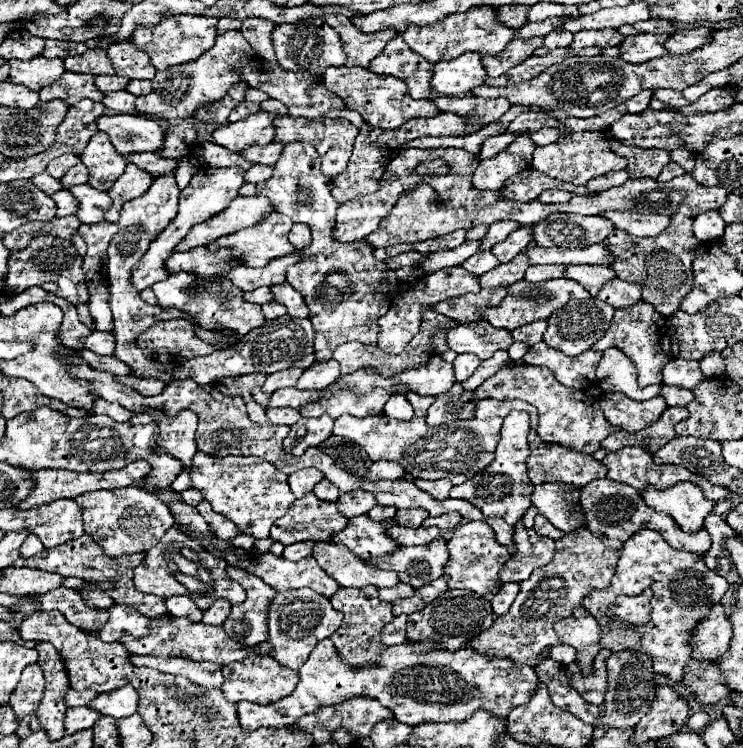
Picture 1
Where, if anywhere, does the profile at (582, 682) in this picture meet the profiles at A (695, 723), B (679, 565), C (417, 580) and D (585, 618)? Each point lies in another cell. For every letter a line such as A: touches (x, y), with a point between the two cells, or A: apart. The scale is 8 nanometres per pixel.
A: apart
B: touches (606, 648)
C: apart
D: touches (592, 665)

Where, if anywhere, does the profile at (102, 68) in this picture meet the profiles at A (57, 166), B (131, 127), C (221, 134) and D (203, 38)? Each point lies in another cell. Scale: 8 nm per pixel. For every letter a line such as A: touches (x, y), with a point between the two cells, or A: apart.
A: apart
B: apart
C: apart
D: apart

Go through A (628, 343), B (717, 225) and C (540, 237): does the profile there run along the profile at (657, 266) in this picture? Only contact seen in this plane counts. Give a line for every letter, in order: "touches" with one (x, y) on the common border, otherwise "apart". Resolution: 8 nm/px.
A: touches (655, 308)
B: touches (693, 233)
C: touches (608, 234)

